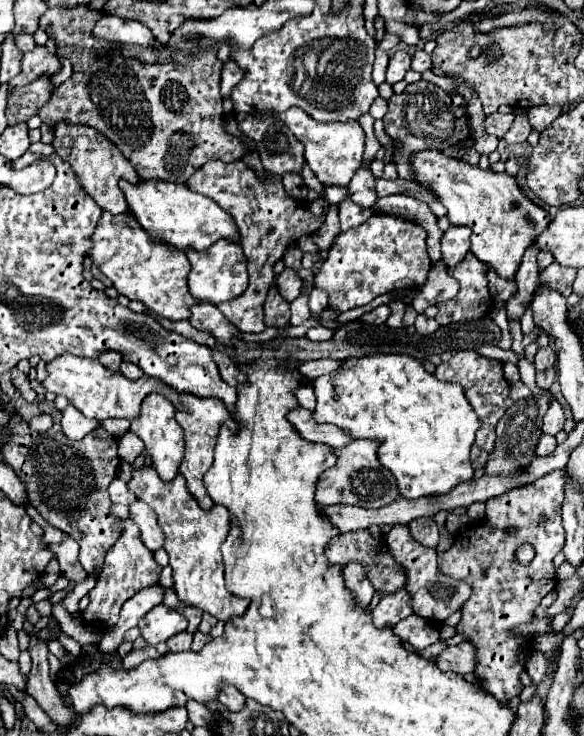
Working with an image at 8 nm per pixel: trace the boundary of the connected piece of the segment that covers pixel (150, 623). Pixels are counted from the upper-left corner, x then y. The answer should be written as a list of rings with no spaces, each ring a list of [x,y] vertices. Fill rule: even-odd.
[[[156,605],[152,611],[148,611],[140,619],[138,629],[148,645],[158,645],[162,641],[168,641],[176,633],[182,633],[186,629],[186,625],[188,625],[188,621],[176,609]]]

